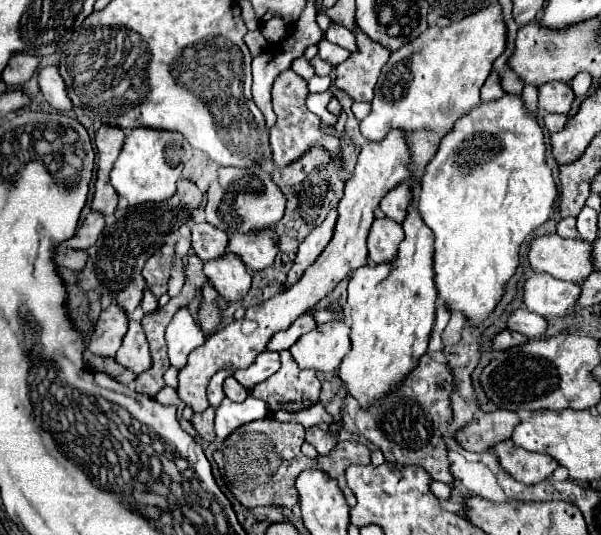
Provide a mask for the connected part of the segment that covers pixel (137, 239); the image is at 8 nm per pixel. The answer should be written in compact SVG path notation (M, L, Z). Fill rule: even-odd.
M180 179L176 193L162 203L142 203L128 209L118 209L110 219L106 219L106 227L98 243L94 243L86 251L86 267L78 273L78 285L82 293L88 295L90 291L100 291L100 297L108 293L112 303L118 305L126 315L140 307L142 293L146 289L146 283L142 279L142 267L146 259L154 255L158 247L162 247L164 235L178 231L192 217L192 211L200 207L202 199L204 193L194 181Z

